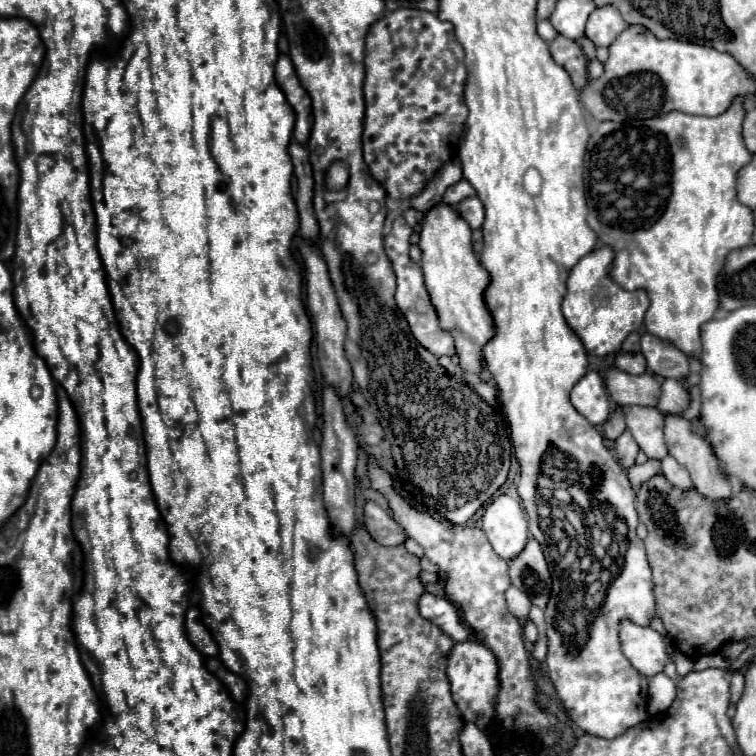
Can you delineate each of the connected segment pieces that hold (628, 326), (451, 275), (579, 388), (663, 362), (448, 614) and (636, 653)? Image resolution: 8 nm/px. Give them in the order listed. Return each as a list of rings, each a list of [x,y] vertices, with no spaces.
[[[601,247],[597,251],[591,251],[585,255],[569,273],[569,287],[563,297],[563,315],[569,323],[569,327],[579,335],[583,341],[587,353],[605,357],[611,353],[617,353],[625,341],[625,337],[633,331],[637,331],[643,323],[645,311],[649,307],[647,293],[637,291],[625,291],[617,283],[613,283],[607,275],[607,269],[613,261],[613,249]]]
[[[435,205],[425,215],[419,247],[423,251],[421,269],[425,275],[425,285],[443,331],[447,331],[455,341],[459,367],[465,373],[479,375],[483,369],[481,351],[485,343],[495,335],[495,323],[483,299],[483,293],[489,287],[489,273],[473,253],[471,229],[457,215],[455,207]]]
[[[587,371],[575,383],[575,387],[571,389],[571,403],[593,425],[605,423],[611,413],[607,389],[603,377],[597,371]]]
[[[645,333],[641,337],[641,353],[649,363],[649,369],[661,377],[679,379],[689,375],[687,355],[669,341],[663,341],[651,333]]]
[[[423,593],[419,599],[419,611],[425,619],[439,625],[455,643],[463,643],[469,639],[471,631],[461,621],[461,613],[453,601],[449,601],[445,595],[435,597],[431,593]]]
[[[623,619],[619,627],[619,641],[623,655],[645,677],[661,673],[669,661],[663,637],[651,627],[641,627]]]

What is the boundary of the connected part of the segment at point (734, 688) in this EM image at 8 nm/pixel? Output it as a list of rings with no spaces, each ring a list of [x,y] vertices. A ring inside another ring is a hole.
[[[739,671],[733,673],[733,681],[731,681],[731,703],[737,703],[739,697],[741,697],[741,691],[743,691],[743,675]]]

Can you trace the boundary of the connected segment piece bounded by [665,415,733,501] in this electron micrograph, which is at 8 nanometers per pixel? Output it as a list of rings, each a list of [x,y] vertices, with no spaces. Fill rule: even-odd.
[[[665,415],[665,443],[669,449],[669,455],[675,457],[691,475],[693,487],[699,495],[711,499],[711,501],[723,501],[733,497],[733,485],[731,481],[723,475],[717,457],[713,455],[713,447],[699,435],[691,431],[691,423],[683,419],[681,415]]]

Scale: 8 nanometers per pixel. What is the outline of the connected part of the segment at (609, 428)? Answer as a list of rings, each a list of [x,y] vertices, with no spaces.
[[[621,407],[611,415],[611,419],[603,425],[603,435],[609,439],[609,441],[615,441],[621,433],[625,431],[625,419],[623,419],[623,411]]]

